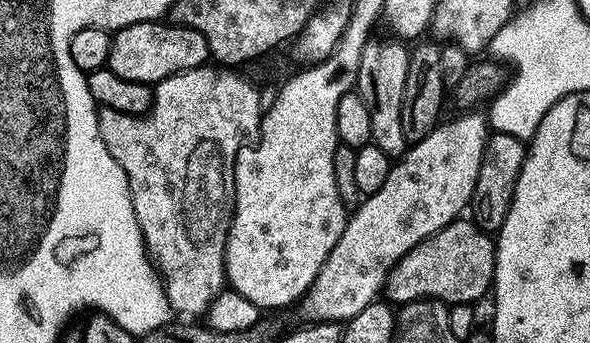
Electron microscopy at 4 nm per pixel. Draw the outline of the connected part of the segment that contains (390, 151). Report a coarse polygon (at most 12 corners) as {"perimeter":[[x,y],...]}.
{"perimeter":[[370,41],[357,92],[371,142],[388,157],[407,152],[402,132],[409,48]]}

